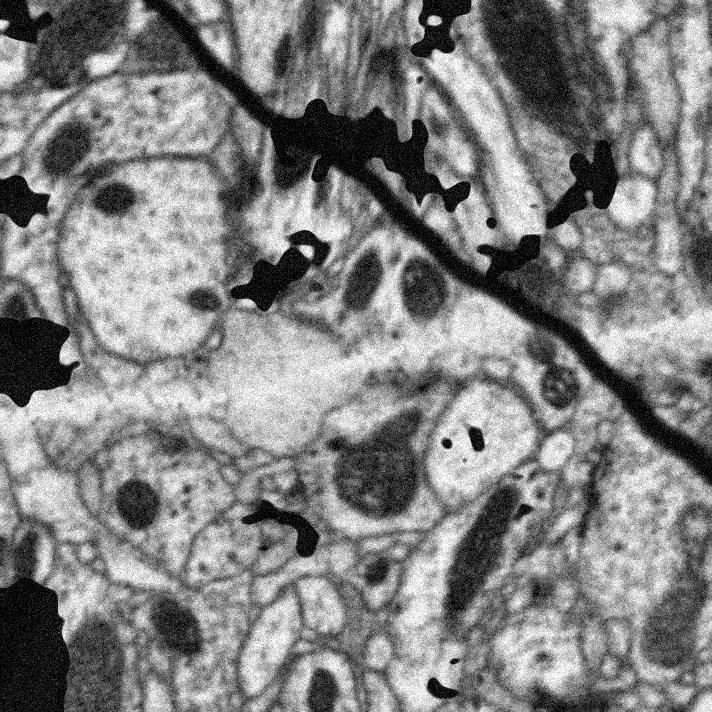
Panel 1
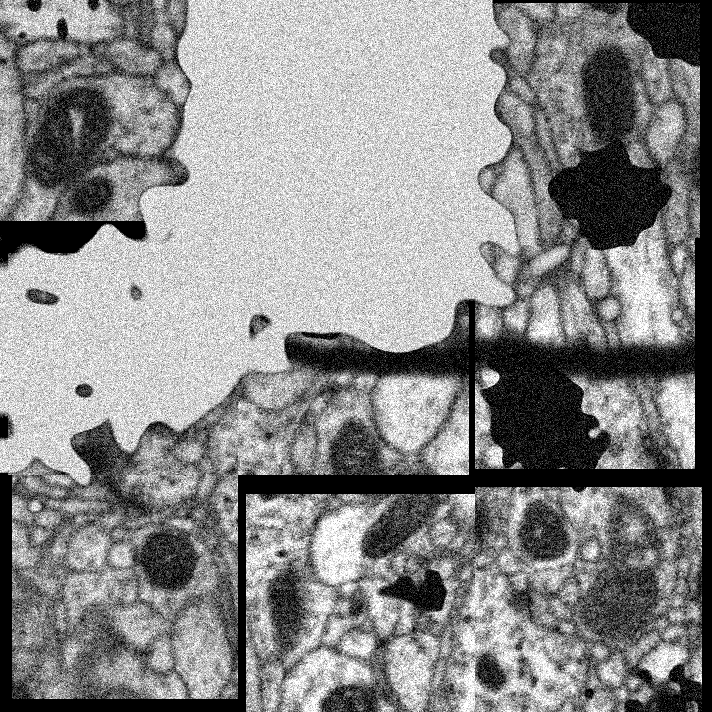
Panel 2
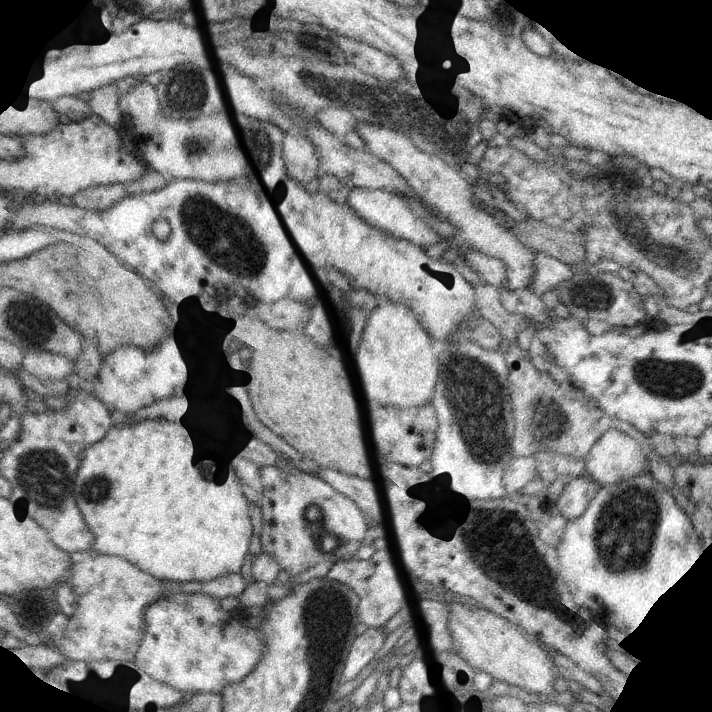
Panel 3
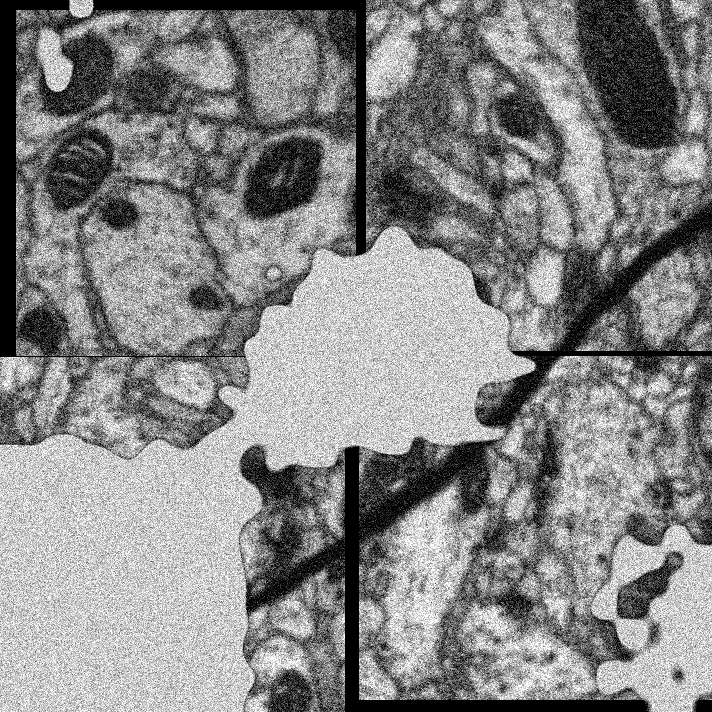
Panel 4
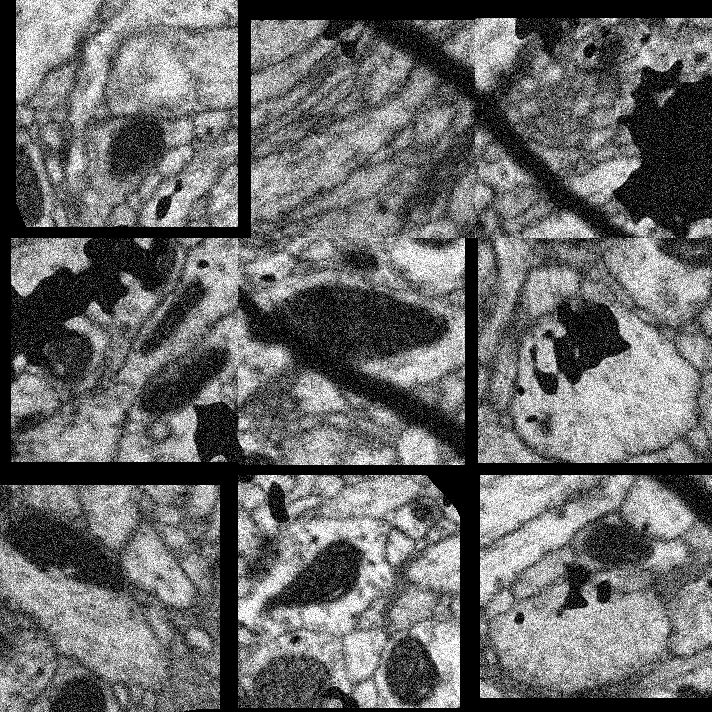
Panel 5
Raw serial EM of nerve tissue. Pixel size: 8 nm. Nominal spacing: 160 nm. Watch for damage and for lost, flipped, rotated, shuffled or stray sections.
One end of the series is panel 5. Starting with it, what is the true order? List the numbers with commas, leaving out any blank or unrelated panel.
5, 3, 2, 4, 1

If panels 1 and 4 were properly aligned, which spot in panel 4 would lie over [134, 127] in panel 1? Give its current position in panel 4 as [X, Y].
[132, 159]

